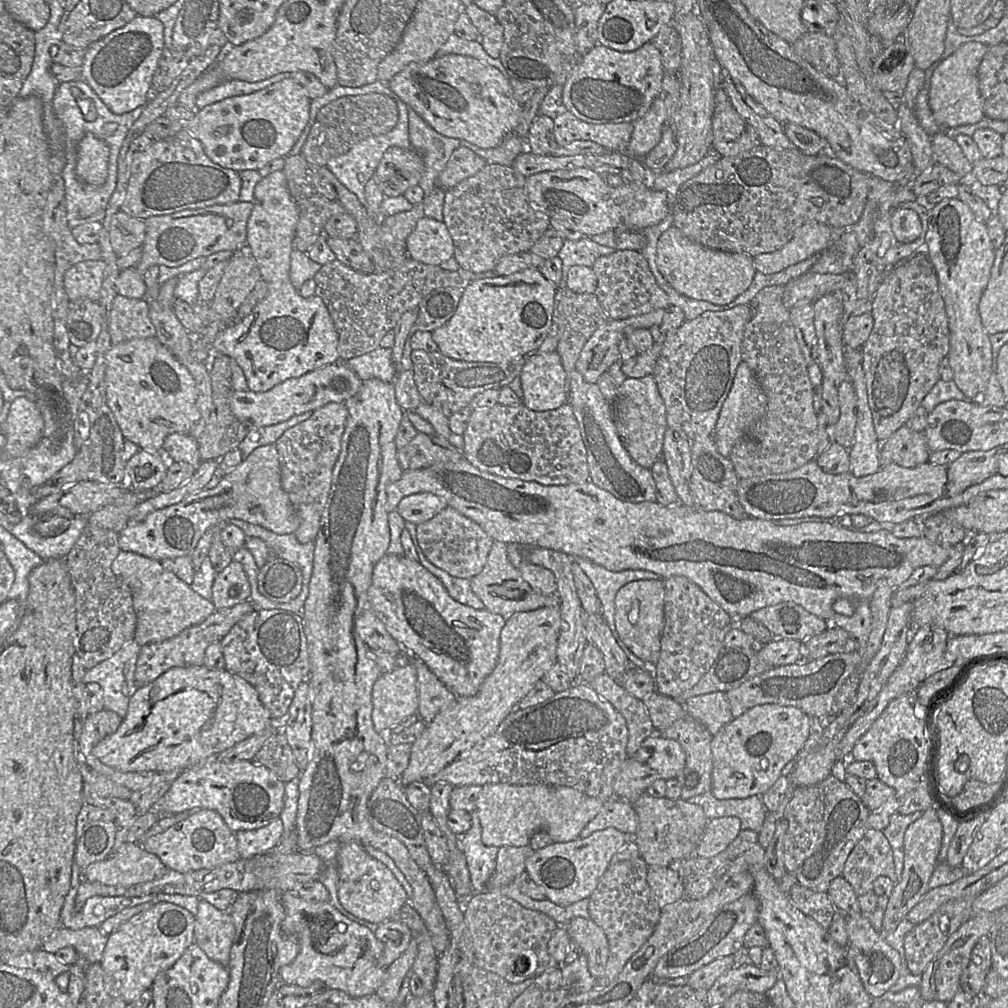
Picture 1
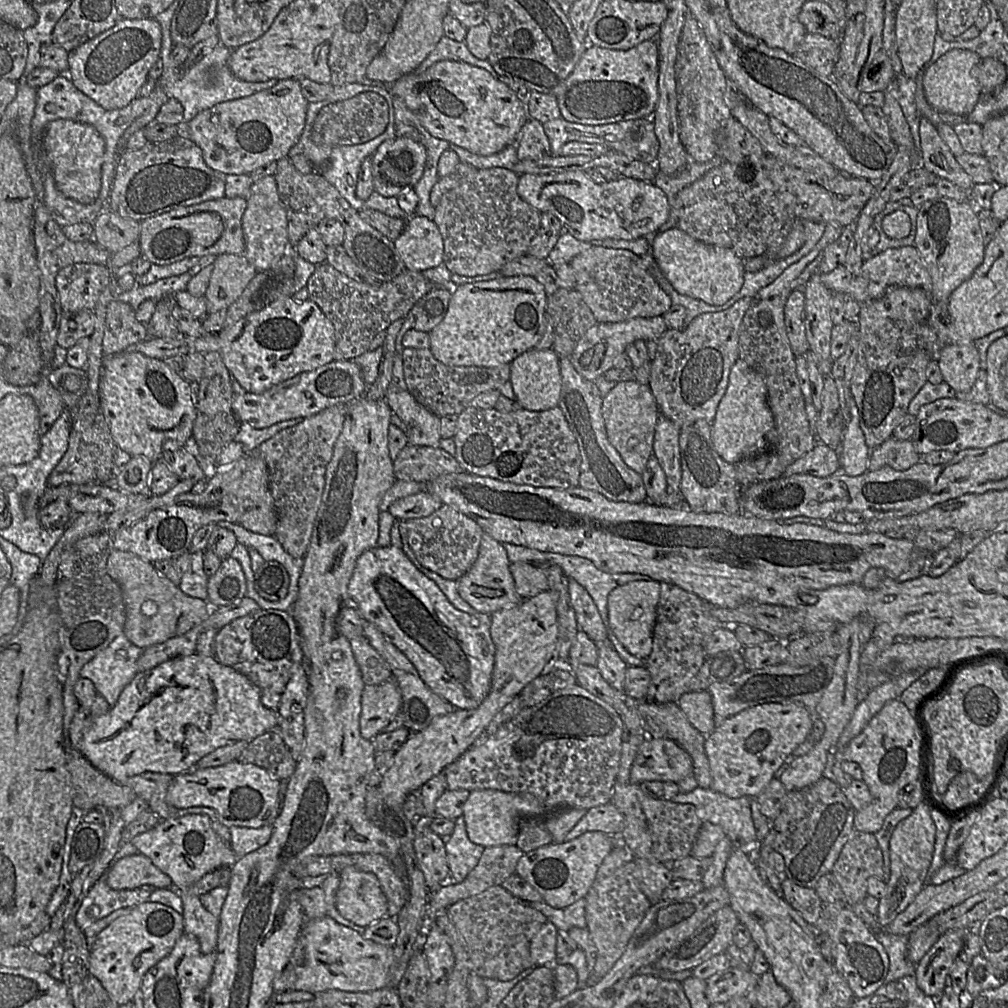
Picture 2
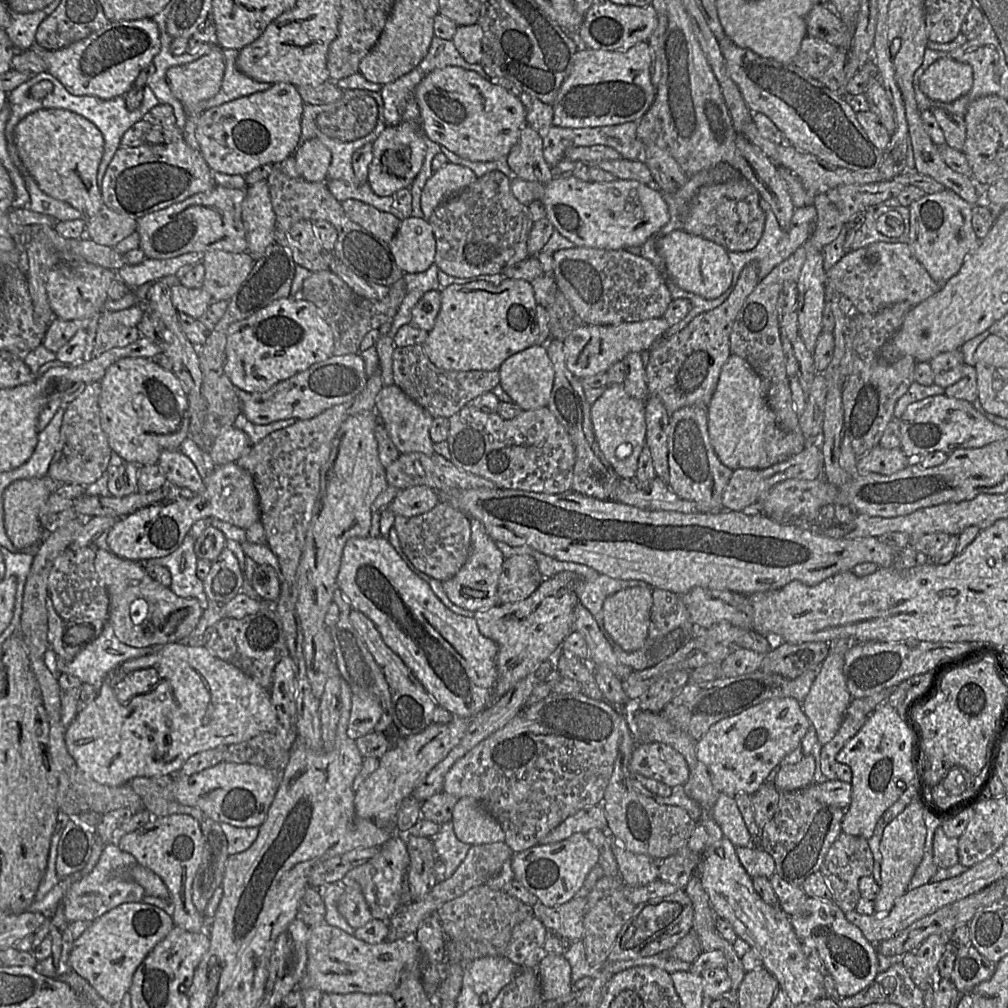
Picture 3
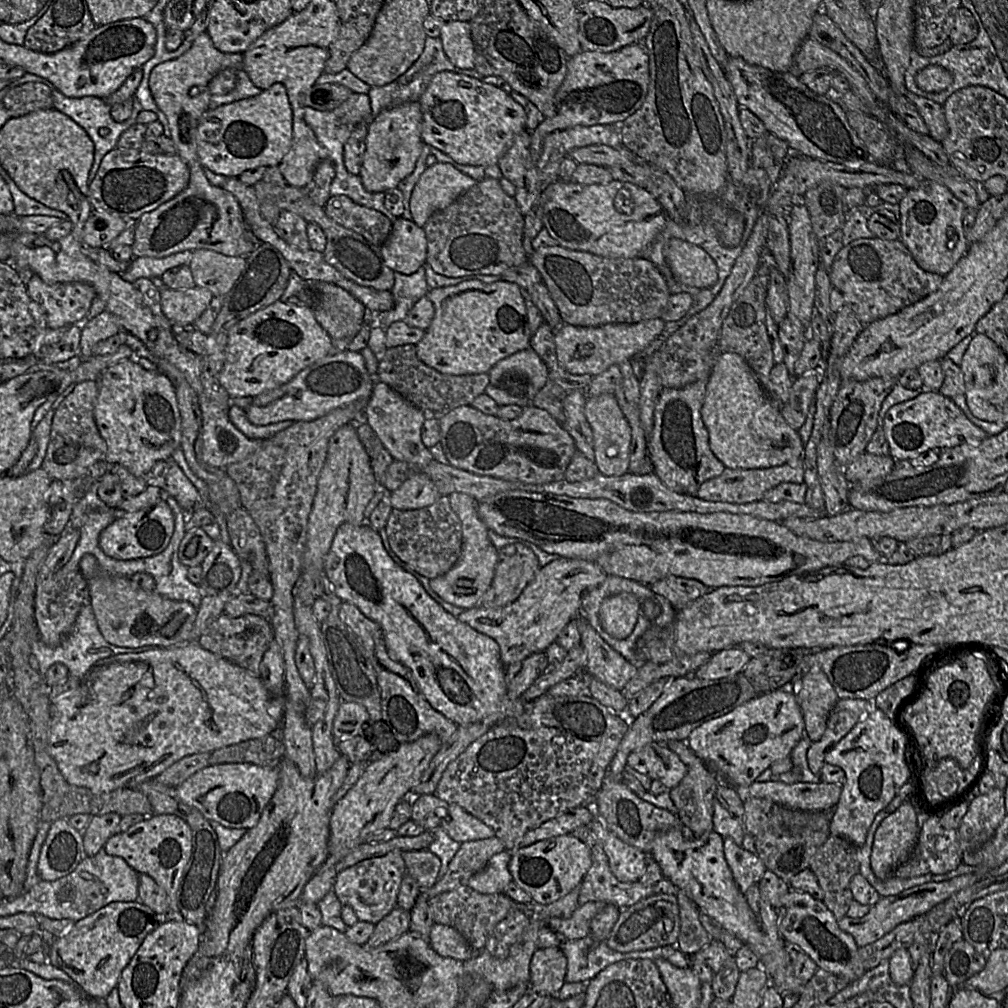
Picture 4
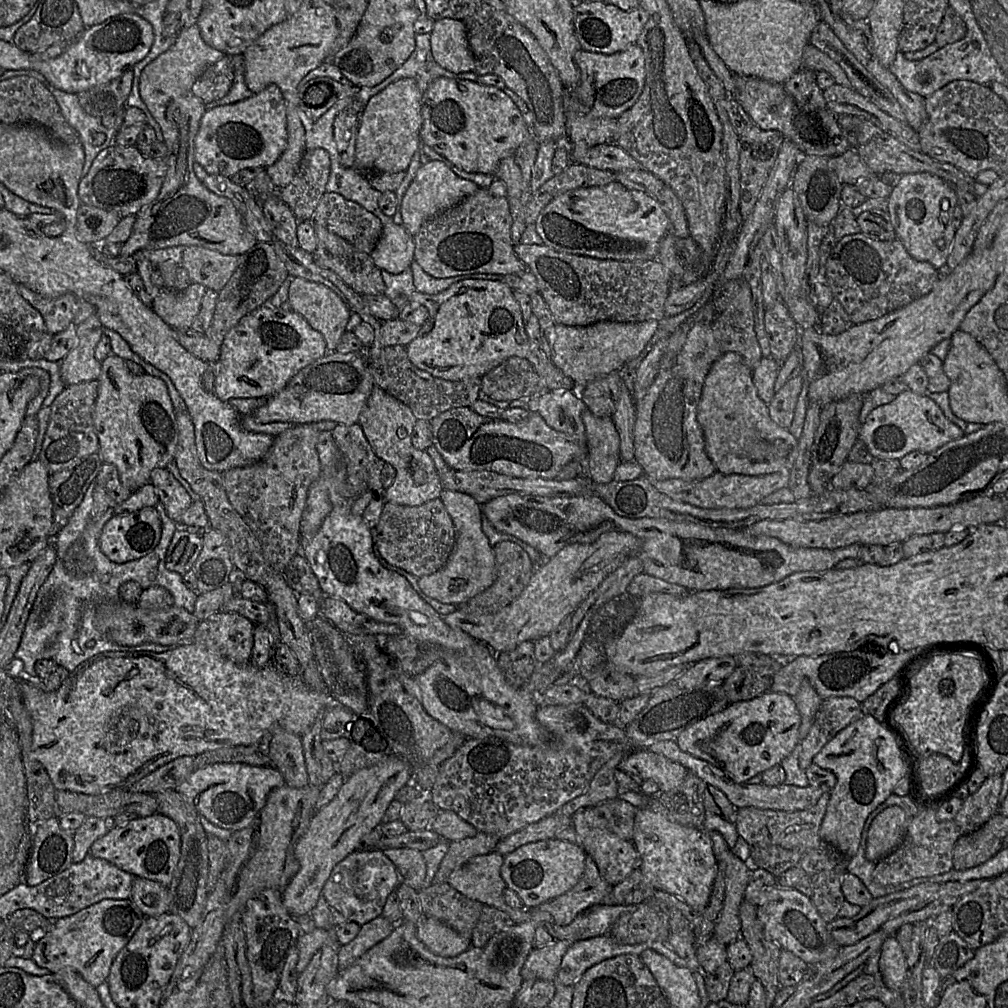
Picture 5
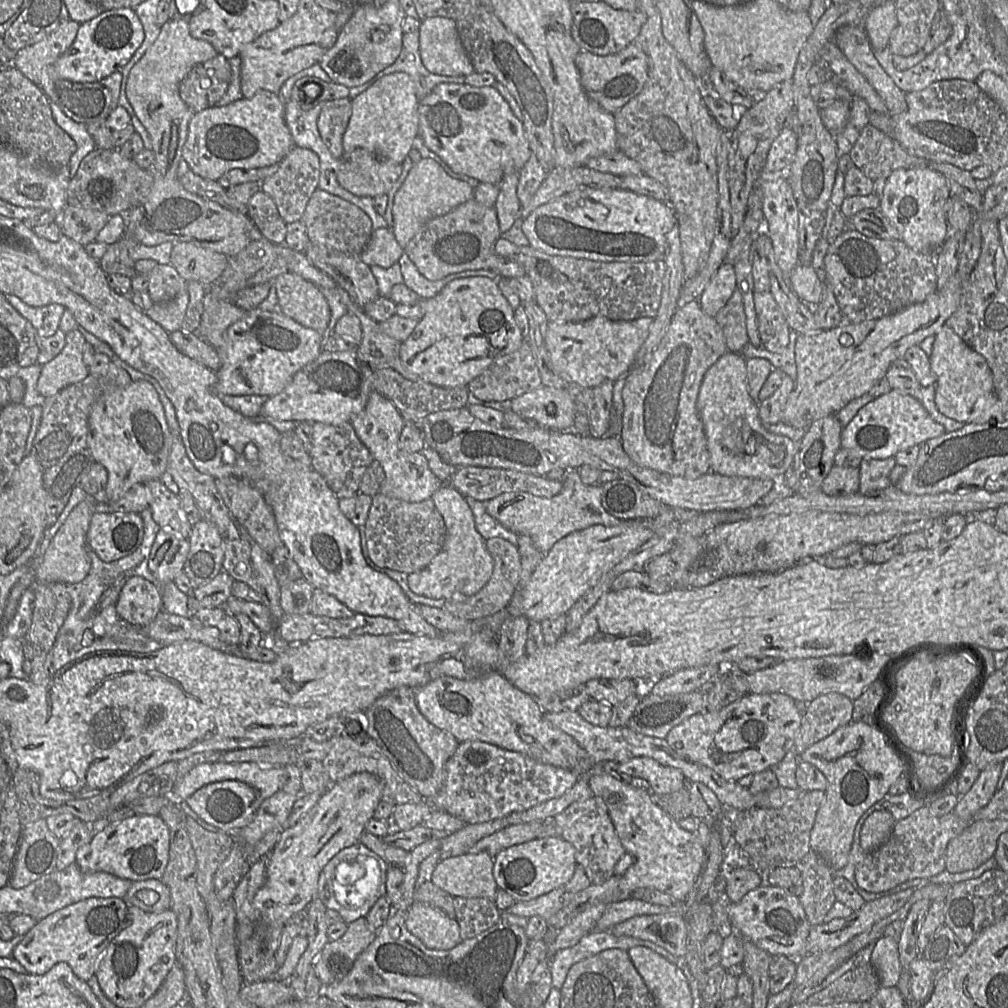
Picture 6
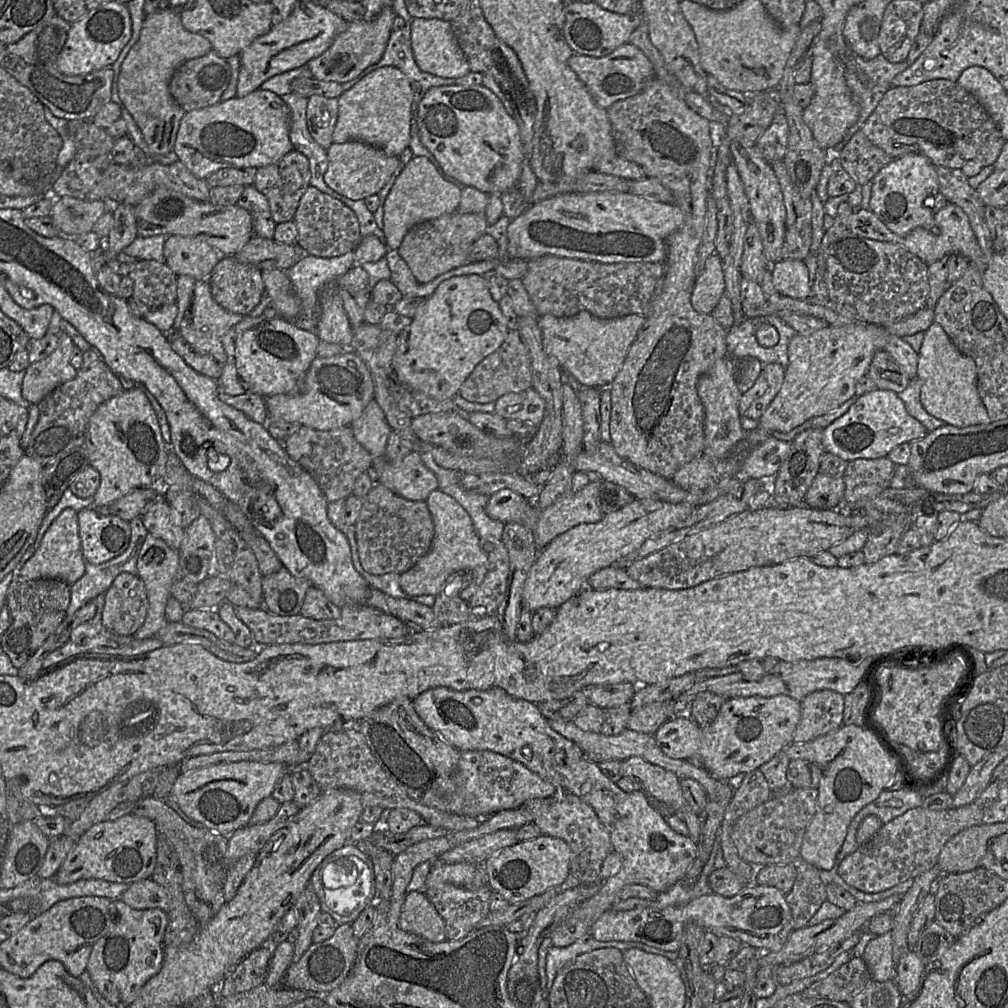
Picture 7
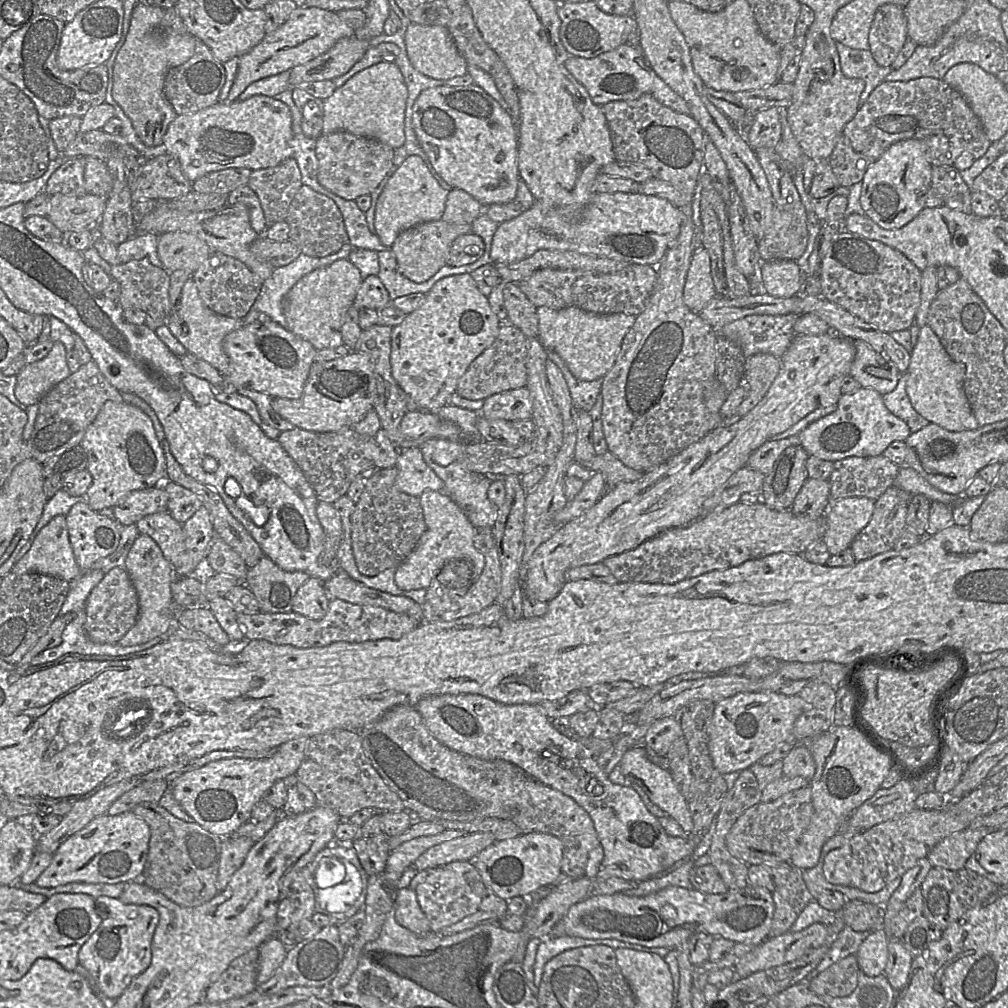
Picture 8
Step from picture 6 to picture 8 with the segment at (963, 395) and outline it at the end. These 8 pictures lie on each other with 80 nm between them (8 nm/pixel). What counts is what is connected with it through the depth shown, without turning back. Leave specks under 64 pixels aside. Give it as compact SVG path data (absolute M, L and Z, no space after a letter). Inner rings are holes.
M924 325L910 352L906 392L913 408L929 423L951 431L972 430L979 427L964 392L965 366L950 358L934 331Z

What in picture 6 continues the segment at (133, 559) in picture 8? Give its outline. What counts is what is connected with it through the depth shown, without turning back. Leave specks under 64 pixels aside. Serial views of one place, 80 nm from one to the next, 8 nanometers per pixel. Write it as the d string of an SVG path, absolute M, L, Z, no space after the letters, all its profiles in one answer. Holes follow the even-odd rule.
M159 530L147 564L161 589L163 584L174 581L176 576L183 572L188 552L188 539L180 538L168 530Z

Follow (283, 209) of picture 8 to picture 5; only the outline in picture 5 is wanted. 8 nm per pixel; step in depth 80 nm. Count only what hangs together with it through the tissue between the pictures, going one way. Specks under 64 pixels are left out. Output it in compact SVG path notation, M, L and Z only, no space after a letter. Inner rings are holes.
M307 150L293 180L284 187L277 187L273 194L270 195L277 195L285 202L300 222L310 221L322 196L327 192L326 185L329 180L330 172L331 160L326 150Z

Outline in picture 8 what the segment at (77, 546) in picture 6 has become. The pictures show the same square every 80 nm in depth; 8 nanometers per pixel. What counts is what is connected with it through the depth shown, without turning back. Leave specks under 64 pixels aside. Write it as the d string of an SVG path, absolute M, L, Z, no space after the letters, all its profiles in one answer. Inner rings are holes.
M64 515L54 517L39 531L30 549L14 564L12 572L51 575L69 583L82 574L69 541Z

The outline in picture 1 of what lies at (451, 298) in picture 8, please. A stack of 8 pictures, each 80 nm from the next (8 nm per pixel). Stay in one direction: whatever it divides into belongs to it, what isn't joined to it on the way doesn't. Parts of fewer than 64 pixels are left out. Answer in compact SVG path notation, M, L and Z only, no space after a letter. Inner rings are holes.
M528 268L508 276L495 276L473 281L464 290L454 315L441 327L432 331L433 340L443 355L467 362L509 362L536 352L547 337L553 323L554 297L558 286L547 280L538 268Z

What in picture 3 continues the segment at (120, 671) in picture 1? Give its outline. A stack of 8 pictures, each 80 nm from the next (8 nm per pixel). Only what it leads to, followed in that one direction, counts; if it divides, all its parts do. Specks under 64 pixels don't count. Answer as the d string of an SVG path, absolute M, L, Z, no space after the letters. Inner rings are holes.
M107 622L100 636L78 653L72 661L64 663L60 656L57 657L53 650L48 649L45 652L45 664L55 677L61 672L69 673L83 683L93 686L98 693L105 677L111 671L127 660L151 654L152 649L152 647L135 648L123 644L115 636L112 627Z

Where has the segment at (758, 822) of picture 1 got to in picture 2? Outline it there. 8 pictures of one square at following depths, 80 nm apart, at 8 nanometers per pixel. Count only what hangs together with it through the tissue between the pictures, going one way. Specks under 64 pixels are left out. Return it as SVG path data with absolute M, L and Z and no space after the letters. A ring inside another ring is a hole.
M697 787L691 792L679 792L670 801L694 805L702 822L719 825L733 846L739 846L757 839L751 811L752 798L755 797L731 798L711 788Z

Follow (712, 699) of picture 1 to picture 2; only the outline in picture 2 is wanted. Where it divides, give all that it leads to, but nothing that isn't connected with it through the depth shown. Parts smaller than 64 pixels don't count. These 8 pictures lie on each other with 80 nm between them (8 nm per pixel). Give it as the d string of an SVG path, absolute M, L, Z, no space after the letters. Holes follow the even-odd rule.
M708 691L684 693L677 704L690 724L701 734L710 734L717 726L711 694Z

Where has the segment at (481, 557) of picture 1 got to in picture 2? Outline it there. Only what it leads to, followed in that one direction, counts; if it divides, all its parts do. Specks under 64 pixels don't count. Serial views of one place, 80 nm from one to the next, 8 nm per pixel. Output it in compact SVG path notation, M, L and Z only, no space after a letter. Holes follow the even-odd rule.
M447 504L427 517L400 521L400 527L420 564L449 580L458 580L474 564L484 533L475 520Z

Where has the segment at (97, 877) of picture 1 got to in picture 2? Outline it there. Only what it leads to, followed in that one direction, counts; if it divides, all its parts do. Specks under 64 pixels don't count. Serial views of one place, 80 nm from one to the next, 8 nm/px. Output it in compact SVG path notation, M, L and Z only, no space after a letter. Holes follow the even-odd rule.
M139 852L113 861L105 873L105 881L115 890L141 887L165 889L172 885L170 877Z

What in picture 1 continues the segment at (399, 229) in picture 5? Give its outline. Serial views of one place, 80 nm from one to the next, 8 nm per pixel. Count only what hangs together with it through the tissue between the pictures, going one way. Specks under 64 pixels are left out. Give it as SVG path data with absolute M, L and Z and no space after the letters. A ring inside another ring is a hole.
M421 218L404 242L407 256L416 261L440 265L454 256L454 243L443 221Z

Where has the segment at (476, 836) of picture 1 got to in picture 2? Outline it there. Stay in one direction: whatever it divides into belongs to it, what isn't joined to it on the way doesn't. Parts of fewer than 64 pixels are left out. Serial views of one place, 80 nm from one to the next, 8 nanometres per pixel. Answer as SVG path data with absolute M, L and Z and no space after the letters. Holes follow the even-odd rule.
M463 817L454 820L451 835L445 838L445 850L449 867L448 883L462 882L478 864L485 849L472 843L465 829Z

